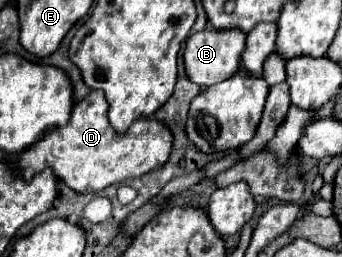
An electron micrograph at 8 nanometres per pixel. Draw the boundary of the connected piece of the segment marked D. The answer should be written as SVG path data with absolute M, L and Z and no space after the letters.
M91 90L71 110L67 126L49 132L45 138L31 144L17 158L17 168L25 180L31 180L35 172L43 172L47 166L53 174L63 180L71 190L79 194L101 192L111 184L119 184L129 178L139 178L151 172L155 166L167 162L171 152L171 132L157 120L141 118L129 126L127 132L119 134L107 120L107 100L103 92Z

